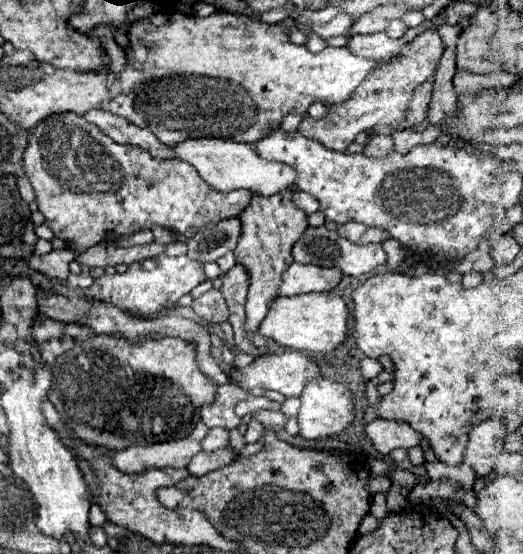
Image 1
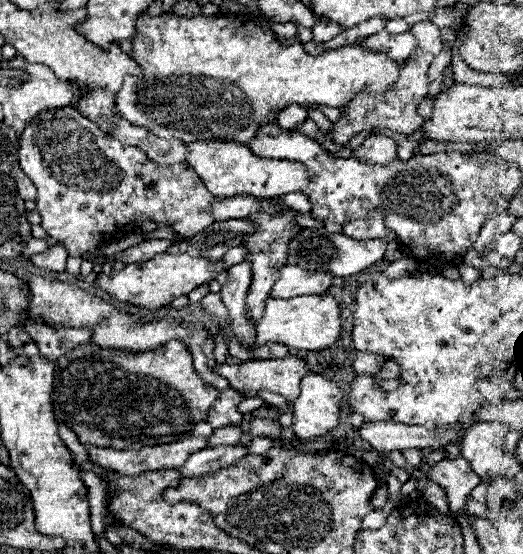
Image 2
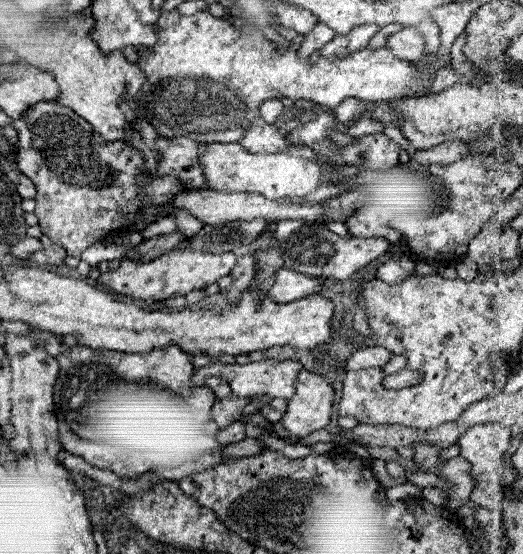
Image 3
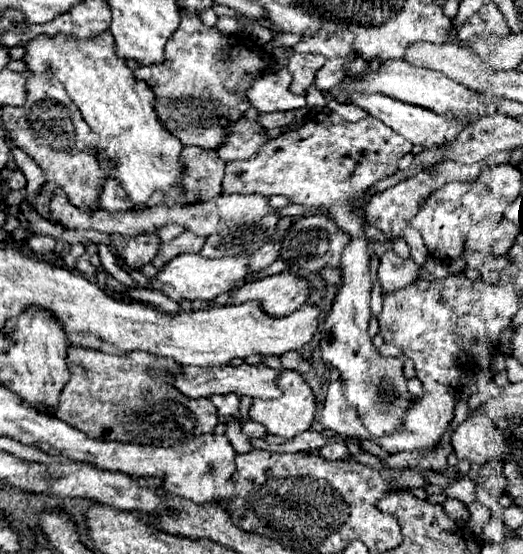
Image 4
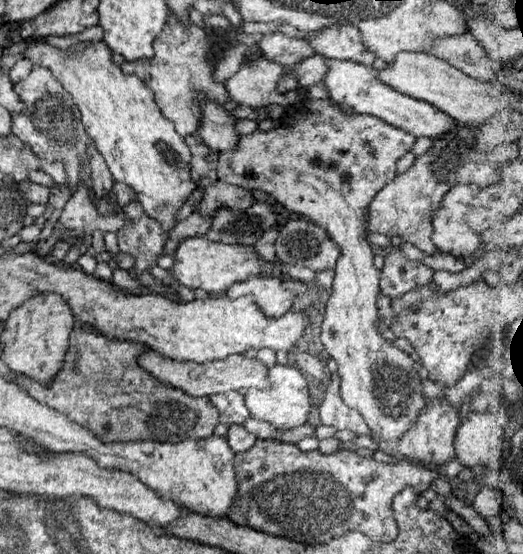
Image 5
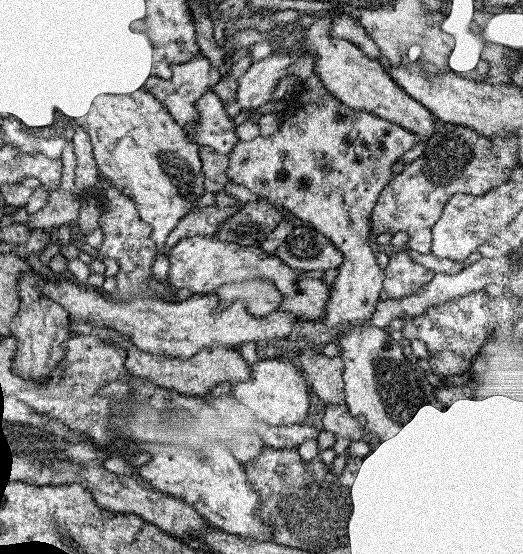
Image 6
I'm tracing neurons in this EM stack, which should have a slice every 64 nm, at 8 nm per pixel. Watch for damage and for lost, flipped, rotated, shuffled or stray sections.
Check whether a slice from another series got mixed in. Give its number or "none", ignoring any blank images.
none

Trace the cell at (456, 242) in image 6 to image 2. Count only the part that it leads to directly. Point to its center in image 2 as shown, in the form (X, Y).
(435, 203)

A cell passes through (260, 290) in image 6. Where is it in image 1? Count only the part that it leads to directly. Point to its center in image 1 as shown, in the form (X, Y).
(299, 279)

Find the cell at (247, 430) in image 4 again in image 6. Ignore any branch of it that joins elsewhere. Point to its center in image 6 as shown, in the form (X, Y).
(278, 438)

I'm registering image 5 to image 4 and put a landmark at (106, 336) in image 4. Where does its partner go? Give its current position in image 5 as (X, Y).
(110, 328)

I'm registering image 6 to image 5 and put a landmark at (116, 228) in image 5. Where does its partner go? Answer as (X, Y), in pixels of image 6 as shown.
(105, 228)

